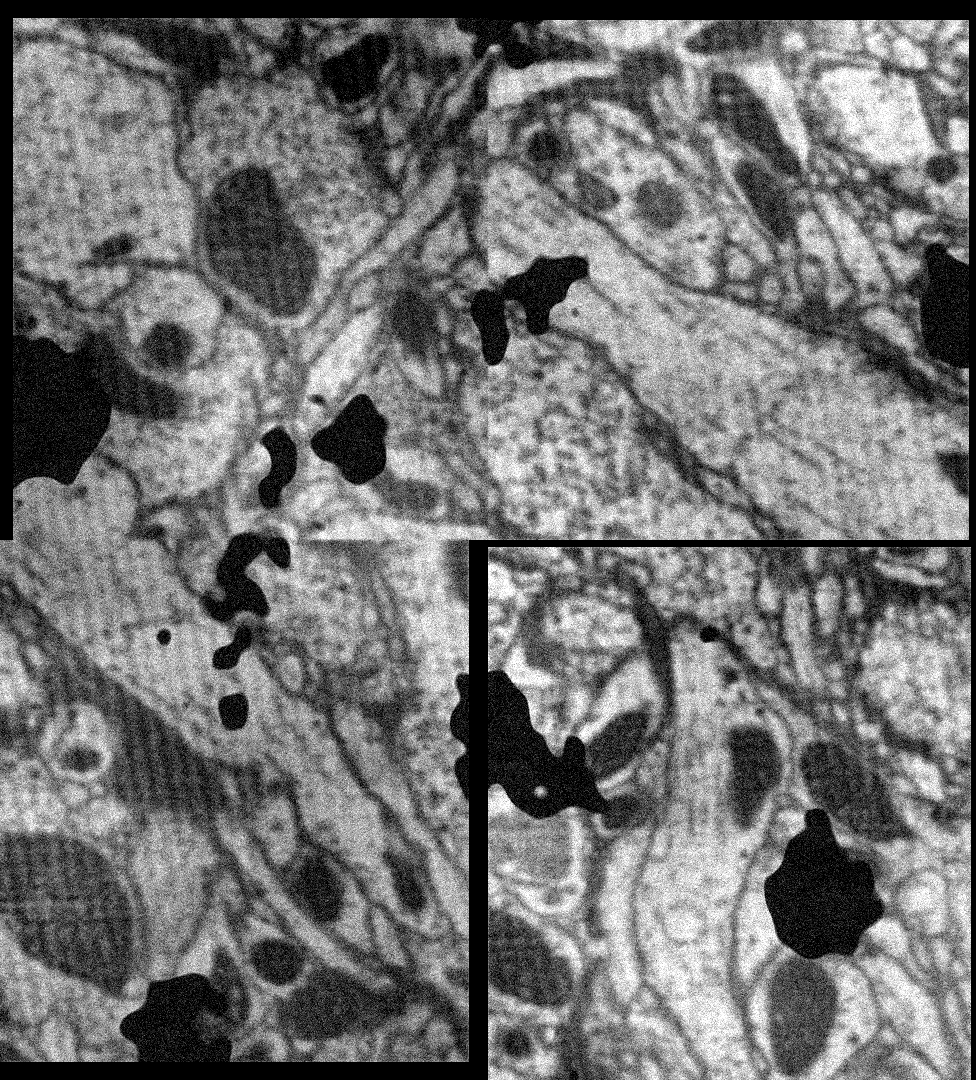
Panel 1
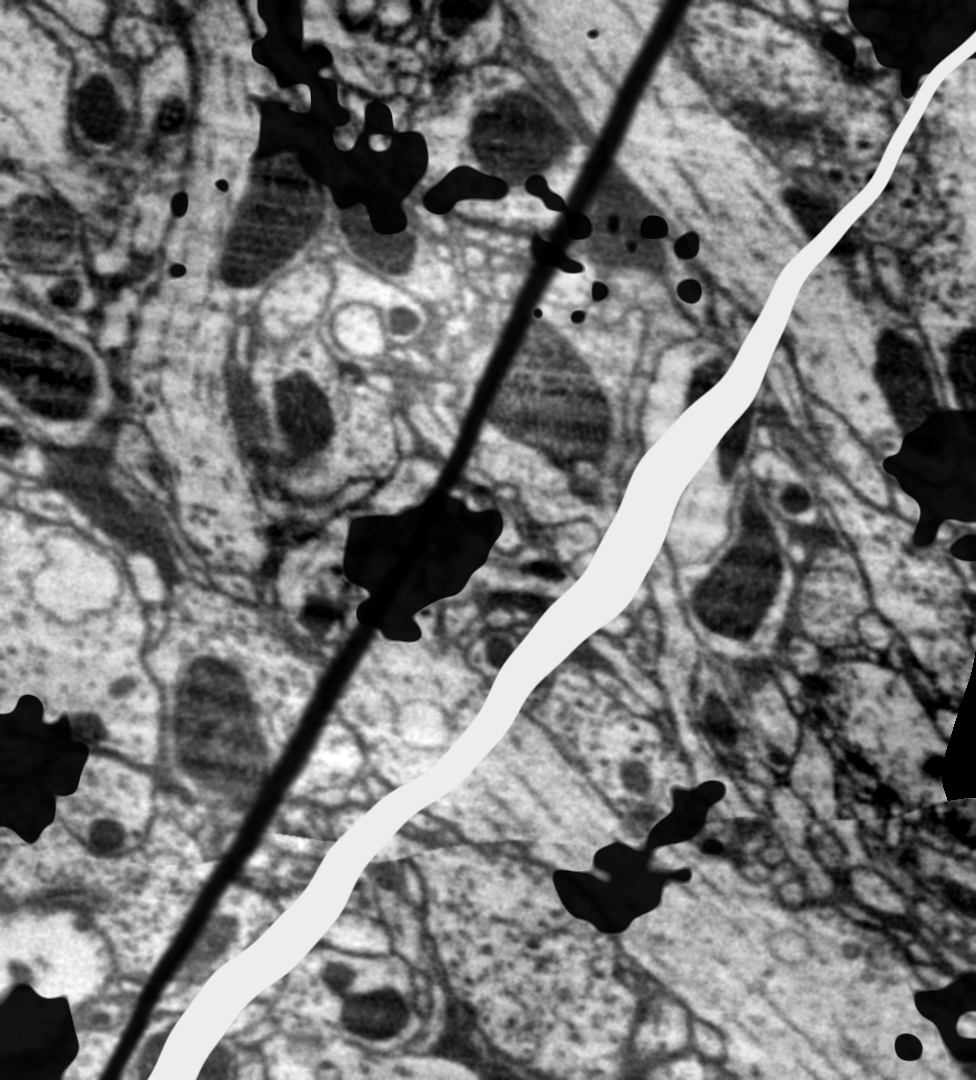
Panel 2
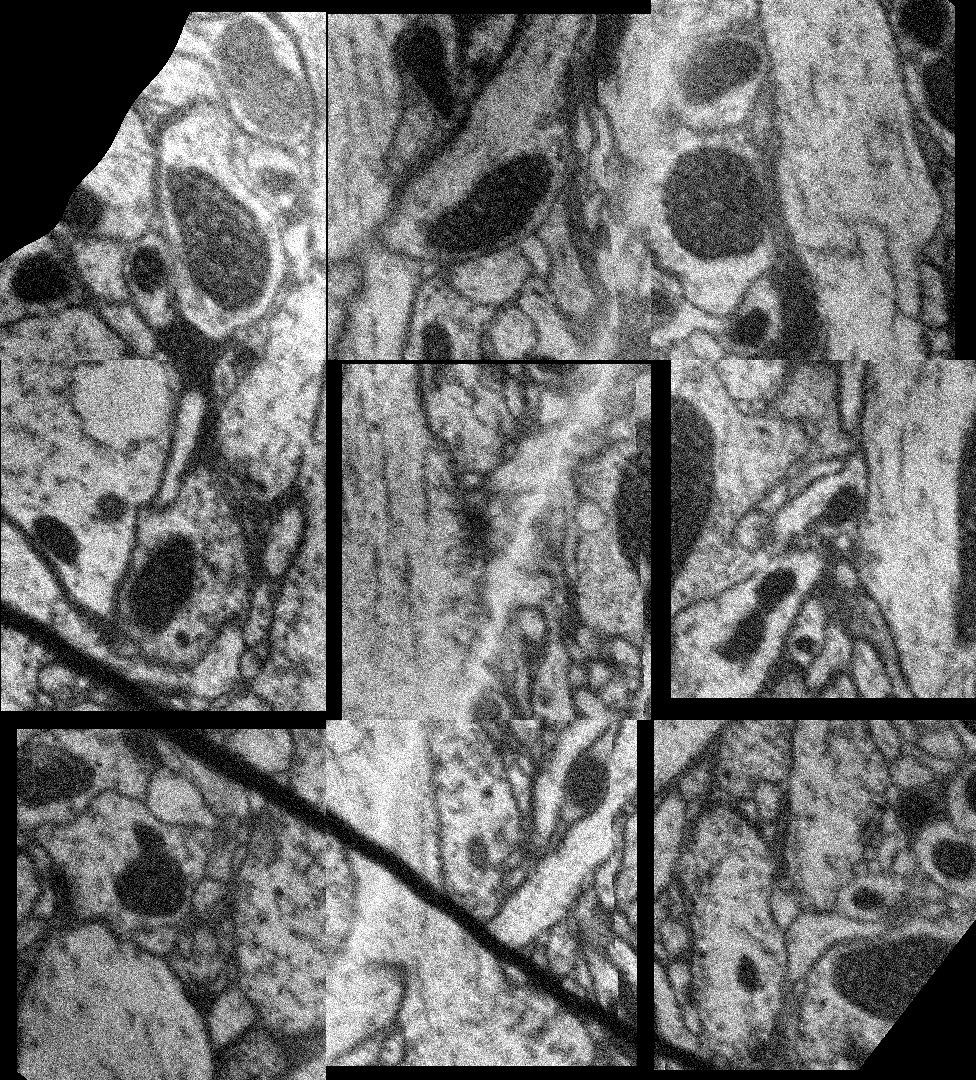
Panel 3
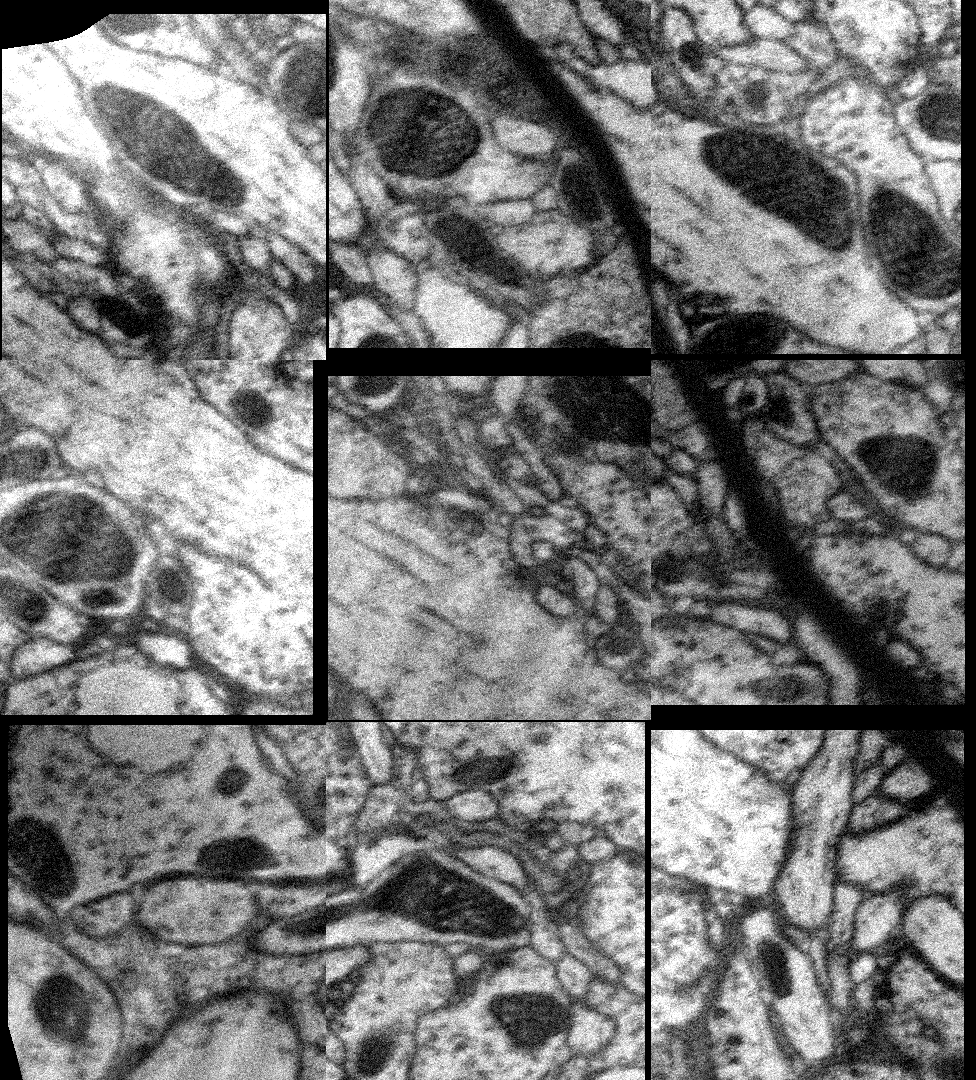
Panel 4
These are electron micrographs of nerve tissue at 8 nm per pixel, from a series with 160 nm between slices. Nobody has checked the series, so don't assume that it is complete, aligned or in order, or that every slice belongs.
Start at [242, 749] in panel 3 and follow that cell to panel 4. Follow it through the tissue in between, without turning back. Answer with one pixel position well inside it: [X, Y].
[475, 806]

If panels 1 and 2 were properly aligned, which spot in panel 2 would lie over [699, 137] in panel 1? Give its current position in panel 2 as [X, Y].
[685, 695]

